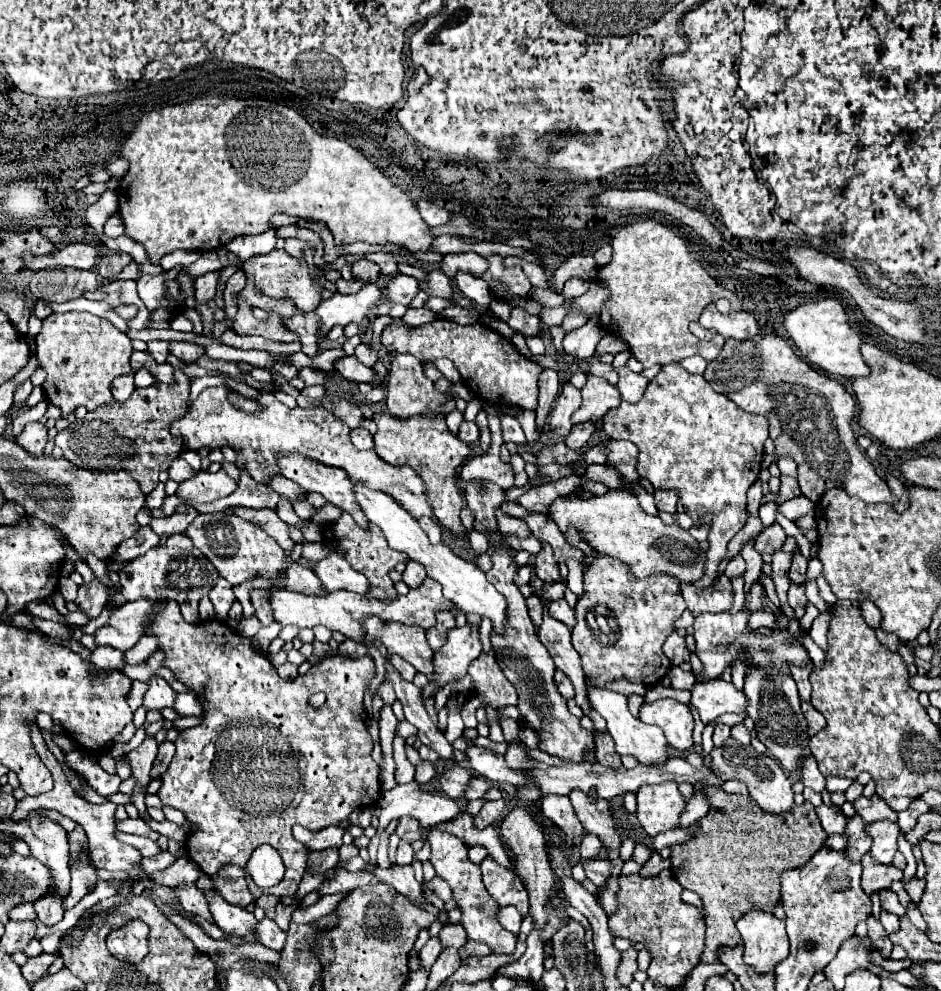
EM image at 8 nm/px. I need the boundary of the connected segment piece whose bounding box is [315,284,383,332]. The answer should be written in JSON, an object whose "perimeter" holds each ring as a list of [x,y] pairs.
{"perimeter":[[[365,284],[357,294],[345,296],[337,292],[331,300],[323,300],[315,314],[321,318],[323,332],[329,332],[335,324],[347,326],[351,322],[361,322],[381,300],[381,288],[377,284]]]}

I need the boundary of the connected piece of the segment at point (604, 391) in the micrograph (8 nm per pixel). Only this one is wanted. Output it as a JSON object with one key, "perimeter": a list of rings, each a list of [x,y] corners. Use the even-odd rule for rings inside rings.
{"perimeter":[[[587,374],[587,382],[581,388],[581,396],[583,396],[583,404],[579,410],[573,412],[573,418],[571,418],[573,424],[587,422],[587,420],[597,422],[605,416],[607,410],[621,404],[621,394],[617,386],[593,374]]]}

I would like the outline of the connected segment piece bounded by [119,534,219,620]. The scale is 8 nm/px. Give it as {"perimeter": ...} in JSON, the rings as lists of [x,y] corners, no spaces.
{"perimeter":[[[179,534],[179,536],[169,536],[163,544],[131,560],[119,572],[119,576],[121,576],[121,594],[125,596],[125,600],[133,602],[133,600],[139,600],[141,596],[149,596],[151,600],[157,600],[157,598],[177,600],[185,618],[189,620],[189,608],[197,606],[199,600],[207,596],[207,592],[215,586],[219,572],[207,560],[207,556],[203,556],[193,546],[193,542],[185,534]]]}

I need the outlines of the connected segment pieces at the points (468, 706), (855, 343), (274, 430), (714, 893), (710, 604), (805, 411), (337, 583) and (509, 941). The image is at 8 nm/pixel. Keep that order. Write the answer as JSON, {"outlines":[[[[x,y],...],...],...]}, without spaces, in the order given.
{"outlines":[[[[483,652],[469,668],[471,678],[475,680],[475,694],[469,694],[461,718],[465,722],[465,728],[477,728],[475,710],[483,704],[489,704],[493,708],[503,708],[509,704],[517,704],[519,696],[513,688],[513,684],[507,682],[501,666],[495,660],[495,652]]],[[[825,298],[819,302],[811,302],[811,304],[803,304],[799,308],[793,310],[785,316],[785,330],[791,336],[791,340],[795,342],[795,346],[803,352],[803,356],[807,358],[809,364],[829,372],[829,374],[839,374],[845,378],[857,378],[857,376],[867,376],[871,372],[871,368],[867,366],[867,362],[861,356],[861,344],[863,338],[849,326],[849,322],[845,320],[845,310],[839,304],[837,298]]],[[[227,386],[207,388],[189,406],[187,414],[169,426],[169,430],[173,436],[181,436],[183,444],[189,450],[221,448],[221,446],[231,446],[231,448],[245,446],[245,450],[261,450],[261,466],[249,466],[249,472],[257,482],[267,482],[273,472],[279,472],[279,468],[275,466],[277,454],[299,452],[299,454],[305,454],[307,458],[315,458],[321,464],[343,468],[349,474],[349,478],[363,480],[369,488],[389,492],[417,520],[421,516],[433,518],[433,510],[425,500],[425,486],[423,486],[421,478],[415,474],[415,470],[411,470],[407,466],[395,468],[395,466],[383,462],[373,450],[357,450],[349,438],[351,428],[343,420],[335,418],[329,410],[325,410],[325,408],[299,408],[299,406],[289,410],[285,404],[281,404],[275,396],[271,396],[265,390],[263,390],[259,402],[263,404],[261,412],[245,414],[241,410],[235,410],[235,406],[227,400]]],[[[705,786],[701,790],[709,802],[709,812],[699,820],[699,830],[683,842],[671,846],[671,872],[675,880],[687,888],[699,894],[705,910],[705,924],[707,924],[707,940],[703,950],[703,962],[713,964],[719,962],[717,950],[725,946],[735,946],[739,942],[739,932],[735,928],[735,922],[749,910],[767,910],[773,912],[775,902],[779,902],[779,876],[787,868],[795,868],[799,864],[805,864],[819,848],[825,846],[825,840],[829,838],[827,832],[823,832],[815,806],[805,802],[801,806],[795,806],[795,812],[787,814],[769,814],[763,812],[755,802],[743,800],[741,796],[727,794],[721,788]]],[[[721,574],[719,580],[709,588],[695,588],[693,584],[681,582],[681,594],[693,616],[703,612],[723,612],[733,604],[733,588],[725,574]]],[[[775,332],[757,334],[749,340],[729,338],[717,360],[707,364],[705,380],[715,392],[725,394],[739,408],[769,420],[777,456],[789,456],[799,466],[801,492],[817,502],[829,488],[843,488],[865,504],[895,504],[895,494],[875,472],[867,454],[857,446],[851,422],[855,398],[831,376],[803,362],[785,338]]],[[[335,552],[315,562],[313,572],[327,592],[347,590],[347,592],[363,594],[367,590],[367,578],[361,572],[353,570],[351,564],[347,564],[347,560],[343,560],[343,556]]],[[[433,830],[427,840],[431,844],[429,862],[433,864],[437,876],[443,878],[451,886],[453,896],[457,900],[457,906],[463,912],[461,924],[467,930],[469,940],[485,942],[491,948],[491,952],[495,952],[495,954],[513,954],[515,944],[517,944],[517,934],[509,932],[507,928],[503,928],[497,922],[497,908],[499,906],[491,900],[491,896],[487,896],[487,890],[483,888],[483,882],[481,882],[481,868],[477,864],[473,864],[467,856],[469,848],[457,836],[445,834],[445,832],[439,832],[439,830]]]]}

